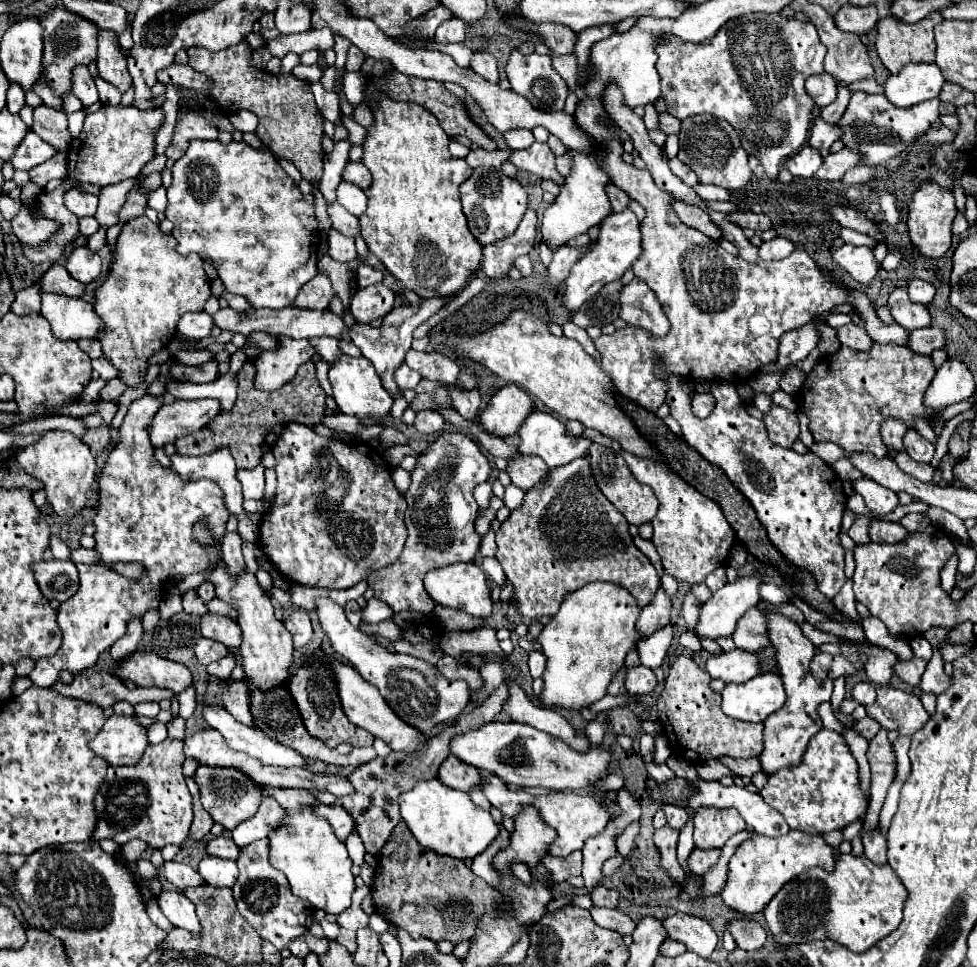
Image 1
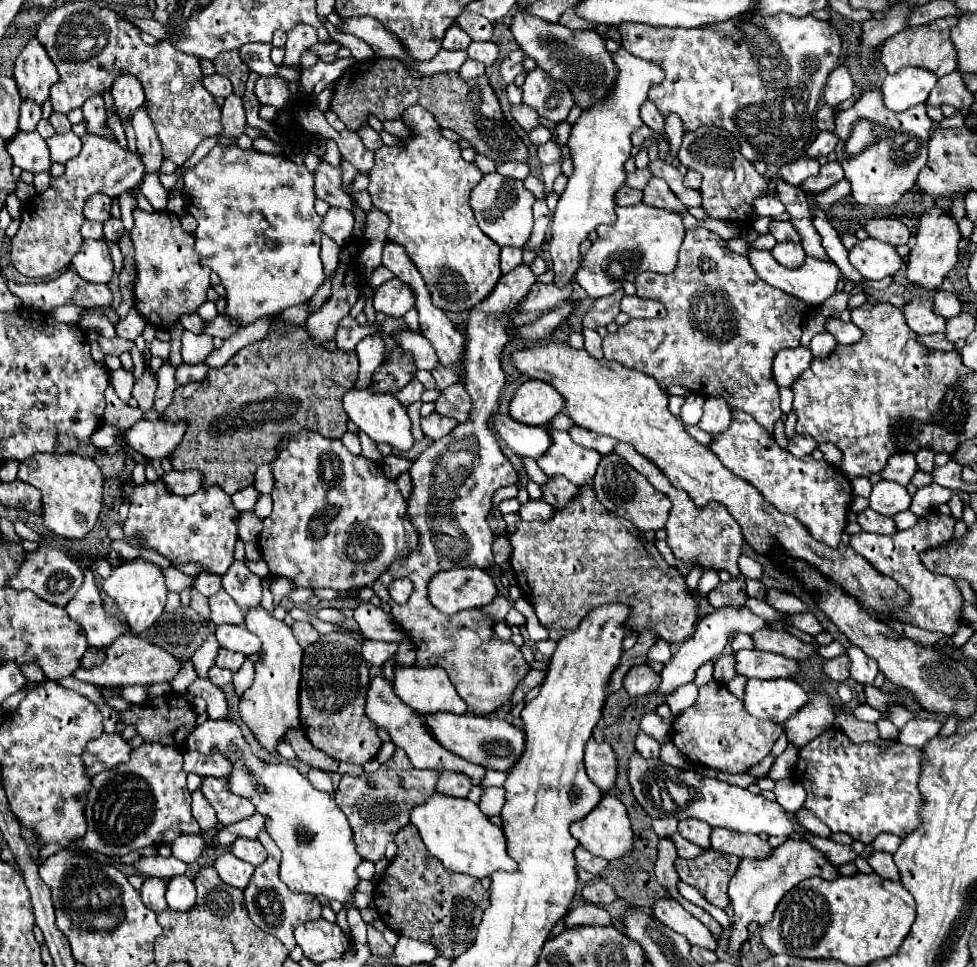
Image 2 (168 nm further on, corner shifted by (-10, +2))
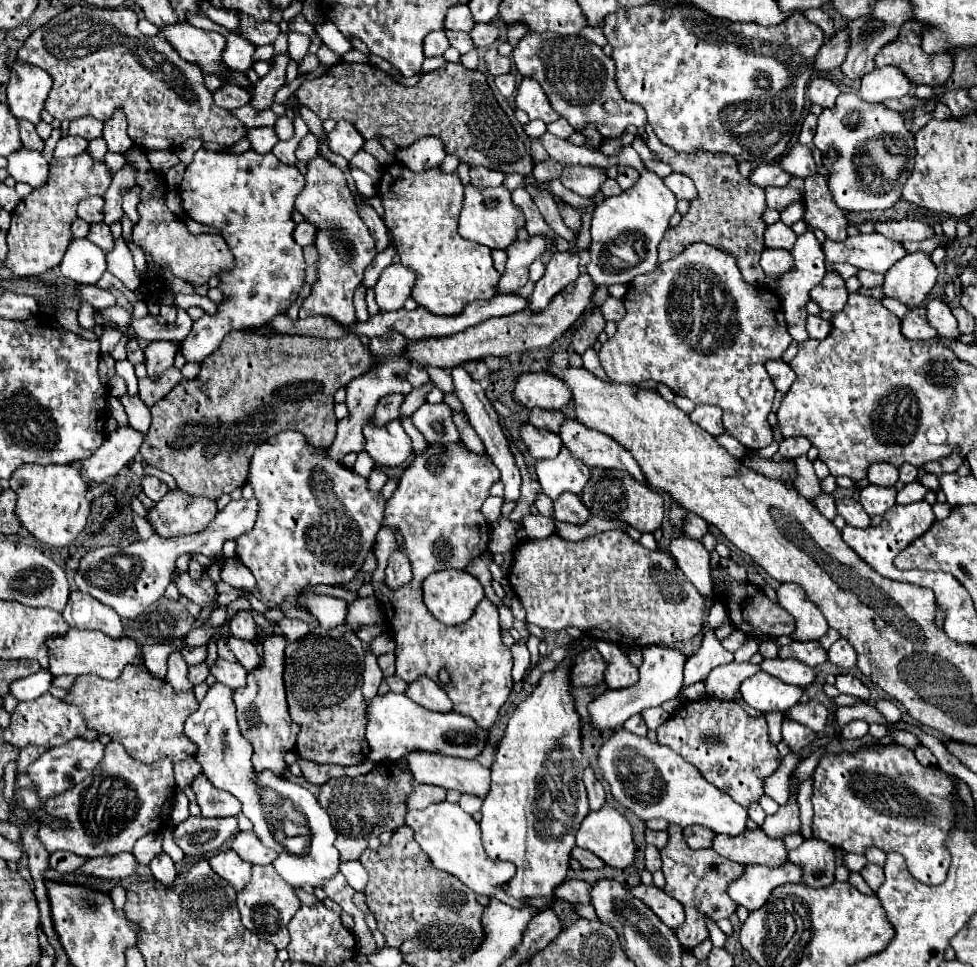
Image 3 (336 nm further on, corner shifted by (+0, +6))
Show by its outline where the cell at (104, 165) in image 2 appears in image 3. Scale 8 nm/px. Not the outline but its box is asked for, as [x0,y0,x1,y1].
[6,151,112,277]

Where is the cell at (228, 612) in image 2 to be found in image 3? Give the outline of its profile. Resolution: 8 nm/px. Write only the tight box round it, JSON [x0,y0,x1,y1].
[176,571,218,607]

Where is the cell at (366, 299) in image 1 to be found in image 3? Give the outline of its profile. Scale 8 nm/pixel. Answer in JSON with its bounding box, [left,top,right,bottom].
[376,263,416,311]

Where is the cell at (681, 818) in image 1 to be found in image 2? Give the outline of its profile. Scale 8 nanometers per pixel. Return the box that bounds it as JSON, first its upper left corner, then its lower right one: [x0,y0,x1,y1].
[678,819,712,849]

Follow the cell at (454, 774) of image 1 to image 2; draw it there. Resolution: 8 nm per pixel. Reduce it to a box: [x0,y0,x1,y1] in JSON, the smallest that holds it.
[436,771,472,797]

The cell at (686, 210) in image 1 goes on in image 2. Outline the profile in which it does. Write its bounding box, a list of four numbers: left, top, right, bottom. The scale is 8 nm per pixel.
[644,177,678,211]

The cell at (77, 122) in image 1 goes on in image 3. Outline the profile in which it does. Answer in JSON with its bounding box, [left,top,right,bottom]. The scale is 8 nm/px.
[54,137,88,157]

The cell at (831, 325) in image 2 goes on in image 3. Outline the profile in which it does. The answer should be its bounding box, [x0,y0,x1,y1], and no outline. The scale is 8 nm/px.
[806,315,830,339]

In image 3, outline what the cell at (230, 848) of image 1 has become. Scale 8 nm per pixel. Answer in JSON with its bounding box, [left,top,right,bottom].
[232,831,278,865]

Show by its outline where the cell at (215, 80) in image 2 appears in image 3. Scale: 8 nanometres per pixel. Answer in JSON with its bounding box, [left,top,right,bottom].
[214,85,250,111]

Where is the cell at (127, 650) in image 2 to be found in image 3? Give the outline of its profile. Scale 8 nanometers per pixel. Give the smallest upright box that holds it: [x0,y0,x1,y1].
[46,629,142,679]

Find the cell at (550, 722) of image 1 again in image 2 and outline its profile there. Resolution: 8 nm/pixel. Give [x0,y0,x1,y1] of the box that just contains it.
[584,737,616,791]

